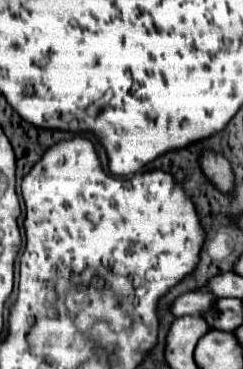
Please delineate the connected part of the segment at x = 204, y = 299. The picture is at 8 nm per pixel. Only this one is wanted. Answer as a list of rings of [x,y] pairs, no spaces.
[[[187,292],[179,298],[173,300],[173,304],[169,306],[169,312],[175,316],[175,318],[181,318],[181,316],[187,316],[187,314],[201,314],[207,310],[209,304],[213,304],[215,298],[207,292]]]

